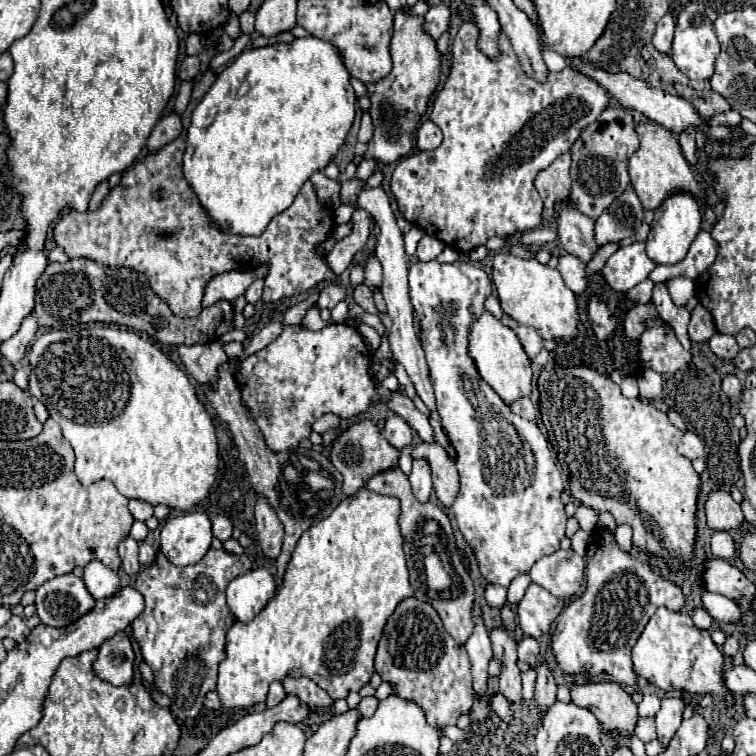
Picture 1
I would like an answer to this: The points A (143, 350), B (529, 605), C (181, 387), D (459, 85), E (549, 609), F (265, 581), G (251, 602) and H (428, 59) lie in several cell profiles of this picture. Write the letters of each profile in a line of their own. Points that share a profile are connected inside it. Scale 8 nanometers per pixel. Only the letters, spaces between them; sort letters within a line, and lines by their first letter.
A C
B E
D
F G
H

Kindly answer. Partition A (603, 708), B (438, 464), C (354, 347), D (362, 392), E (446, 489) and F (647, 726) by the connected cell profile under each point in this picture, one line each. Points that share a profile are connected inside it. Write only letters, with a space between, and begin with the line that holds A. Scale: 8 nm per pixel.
A
B E
C D
F

